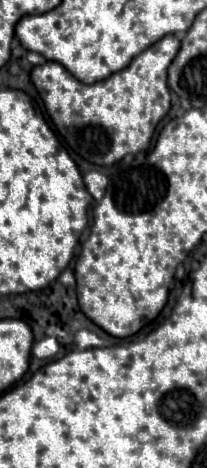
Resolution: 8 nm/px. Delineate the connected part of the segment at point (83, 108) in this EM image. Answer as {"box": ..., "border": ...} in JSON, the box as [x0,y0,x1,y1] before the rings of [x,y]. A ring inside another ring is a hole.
{"box":[30,34,180,166],"border":[[[168,34],[138,54],[124,70],[94,84],[76,80],[58,62],[34,66],[30,78],[44,100],[52,124],[66,144],[96,166],[112,166],[126,154],[136,154],[150,146],[158,122],[170,110],[170,90],[166,76],[168,64],[174,60],[178,48],[180,40]]]}

